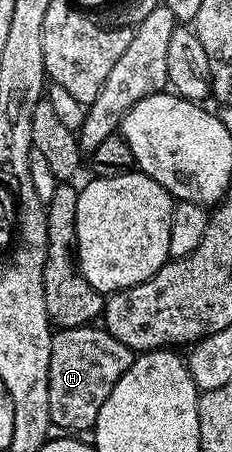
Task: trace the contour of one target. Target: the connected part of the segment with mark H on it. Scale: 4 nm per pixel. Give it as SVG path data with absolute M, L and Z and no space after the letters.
M102 326L65 327L56 330L51 337L51 356L49 357L49 417L56 428L63 433L90 432L97 421L97 413L101 413L101 405L105 405L105 397L113 393L113 385L121 381L121 377L129 369L133 358L130 347L117 341Z

